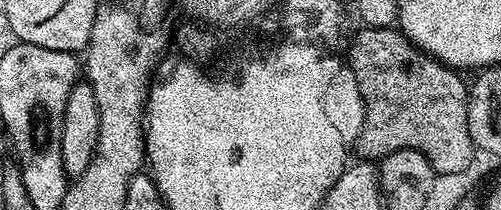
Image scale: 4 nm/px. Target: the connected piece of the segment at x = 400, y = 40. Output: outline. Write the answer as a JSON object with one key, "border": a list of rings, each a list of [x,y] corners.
{"border":[[[364,26],[352,38],[346,53],[348,67],[360,79],[360,94],[364,97],[364,127],[360,129],[358,150],[365,159],[379,160],[394,152],[422,152],[430,160],[437,175],[460,174],[472,162],[474,147],[468,127],[469,87],[453,67],[432,58],[405,36],[404,31],[391,26]]]}

